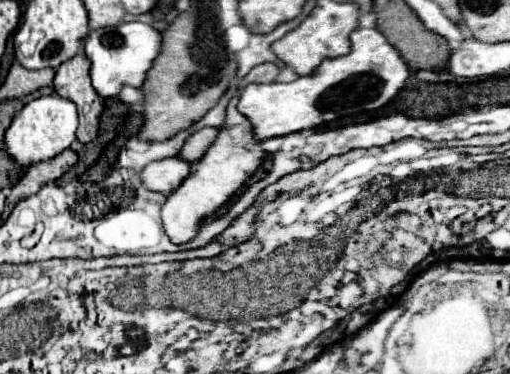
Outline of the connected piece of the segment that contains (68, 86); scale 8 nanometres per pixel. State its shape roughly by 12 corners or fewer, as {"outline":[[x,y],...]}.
{"outline":[[75,55],[55,69],[57,95],[79,111],[77,139],[99,133],[105,101],[91,85],[91,61]]}

